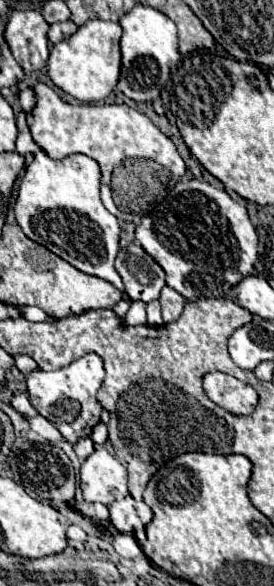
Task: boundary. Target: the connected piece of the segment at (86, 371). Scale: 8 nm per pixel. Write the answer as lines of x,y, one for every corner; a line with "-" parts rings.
89,353
71,365
57,371
41,371
35,369
27,375
27,395
31,405
41,413
47,421
55,423
61,435
69,443
77,443
81,437
89,437
93,427
101,421
101,403
97,401
97,391
105,379
103,361

